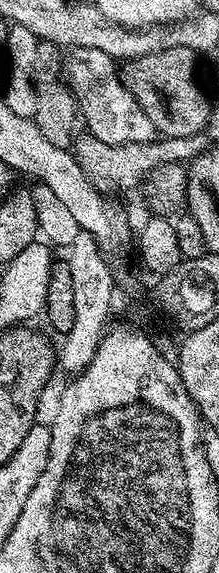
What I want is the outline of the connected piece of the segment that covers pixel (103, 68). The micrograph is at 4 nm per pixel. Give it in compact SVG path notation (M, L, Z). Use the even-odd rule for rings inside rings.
M73 48L67 53L64 71L88 134L112 144L146 143L157 139L158 130L154 122L128 93L117 60L106 54L106 50Z

